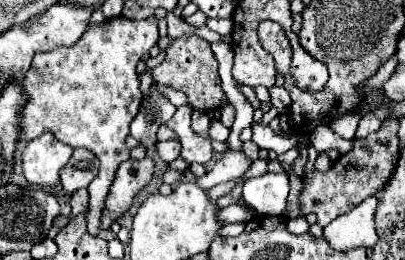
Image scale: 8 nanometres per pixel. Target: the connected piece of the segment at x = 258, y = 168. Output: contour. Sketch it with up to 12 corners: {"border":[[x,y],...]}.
{"border":[[258,159],[250,165],[242,179],[260,177],[266,173],[266,159]]}

